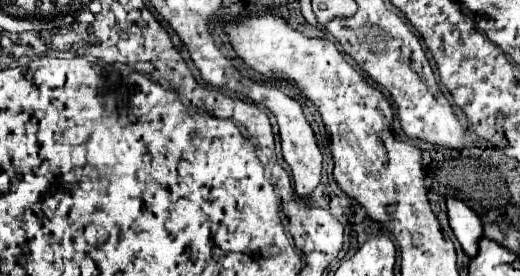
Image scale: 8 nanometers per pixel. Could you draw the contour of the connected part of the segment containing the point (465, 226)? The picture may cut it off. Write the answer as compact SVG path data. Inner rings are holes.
M450 198L448 200L448 220L466 256L474 258L478 254L478 242L484 236L480 218L462 200Z

